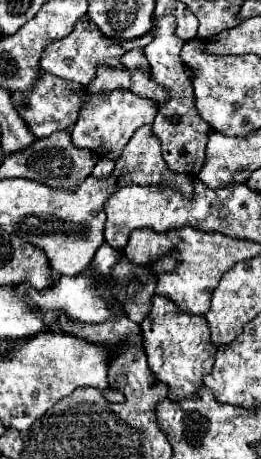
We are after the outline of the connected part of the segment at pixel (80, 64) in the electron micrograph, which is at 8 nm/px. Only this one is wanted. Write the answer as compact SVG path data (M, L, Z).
M84 17L84 21L80 21L80 25L76 25L76 29L60 39L60 41L54 41L46 51L44 51L44 57L42 57L42 63L40 67L56 77L62 77L62 79L70 79L70 81L76 81L76 83L82 83L82 85L88 85L90 79L94 77L96 73L96 67L98 65L120 65L120 53L124 49L120 49L118 45L112 45L110 41L104 39L104 35L100 33L100 29L96 29L96 25L92 23L90 17Z

